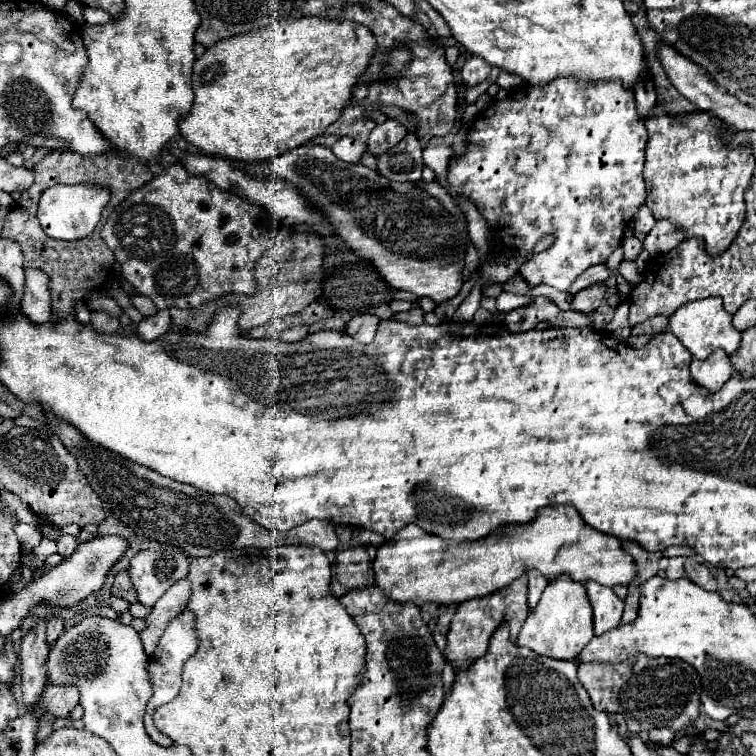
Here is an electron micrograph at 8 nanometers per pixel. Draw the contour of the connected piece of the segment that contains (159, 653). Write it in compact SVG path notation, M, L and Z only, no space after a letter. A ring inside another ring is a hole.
M183 611L179 613L165 629L165 633L161 635L155 653L149 659L149 681L153 685L153 697L147 703L147 713L145 713L145 729L149 733L149 737L153 739L153 743L161 745L161 747L171 747L173 741L169 737L165 737L161 731L157 731L157 727L153 725L153 713L157 707L173 701L179 695L181 689L181 671L185 661L197 651L197 631L195 631L195 613L193 611Z

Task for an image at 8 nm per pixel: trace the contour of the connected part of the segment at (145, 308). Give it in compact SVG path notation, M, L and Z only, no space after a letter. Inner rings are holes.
M135 295L131 297L131 303L135 305L135 309L141 313L141 315L153 315L153 311L157 311L157 307L153 305L153 301L149 301L149 297L145 295Z

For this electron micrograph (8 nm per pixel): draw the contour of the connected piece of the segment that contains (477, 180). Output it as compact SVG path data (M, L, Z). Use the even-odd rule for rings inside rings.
M555 79L549 85L543 87L531 87L531 85L523 85L517 91L513 91L505 101L495 101L493 105L489 105L473 123L473 127L469 129L467 135L467 147L465 153L459 157L451 157L449 167L447 167L447 193L451 197L459 197L463 195L465 199L469 199L479 213L483 215L483 219L489 225L489 247L493 253L499 253L501 249L517 249L517 255L521 255L525 261L519 267L519 275L531 285L551 285L559 291L567 291L567 287L591 265L597 263L605 263L605 259L621 245L623 233L627 229L627 225L631 223L631 219L635 217L635 213L645 205L645 181L643 181L643 163L645 163L645 145L647 145L647 129L643 125L641 115L637 113L635 107L635 97L633 97L633 89L627 89L621 81L595 81L595 83L579 83L575 79ZM545 235L553 235L555 243L543 251L543 253L533 253L535 243L545 237Z

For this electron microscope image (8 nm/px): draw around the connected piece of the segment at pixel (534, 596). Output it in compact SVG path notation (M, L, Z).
M529 571L527 577L529 577L529 593L527 593L527 597L529 597L529 607L533 609L537 605L537 601L539 601L539 597L541 597L543 589L549 585L549 581L537 571Z

